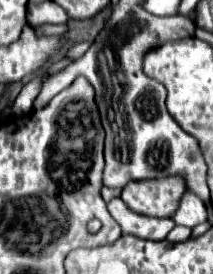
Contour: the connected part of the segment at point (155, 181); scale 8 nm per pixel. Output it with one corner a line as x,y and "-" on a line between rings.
166,176
130,182
122,188
120,198
136,214
154,218
172,218
174,212
178,210
184,192
186,182
182,176

